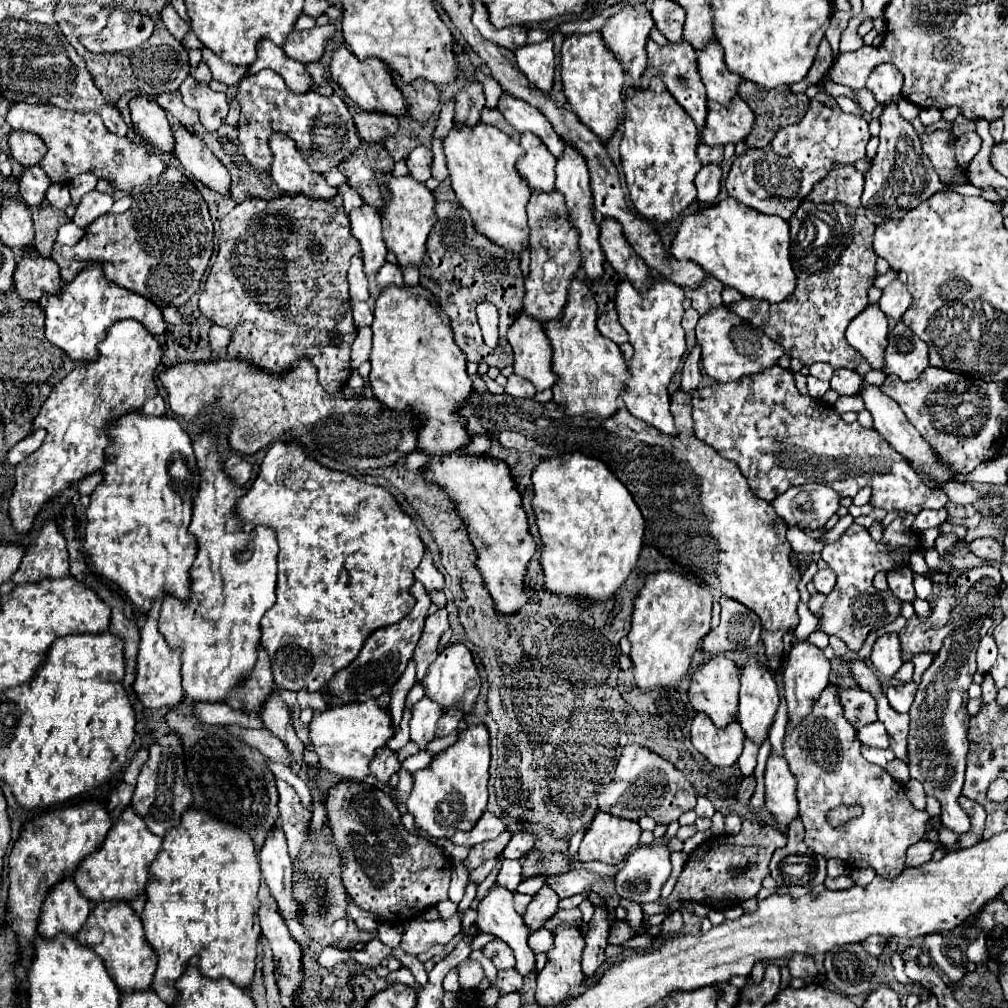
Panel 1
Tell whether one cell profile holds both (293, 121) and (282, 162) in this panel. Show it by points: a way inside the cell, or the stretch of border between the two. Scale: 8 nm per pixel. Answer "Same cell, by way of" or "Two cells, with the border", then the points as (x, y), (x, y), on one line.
Two cells, with the border (270, 173), (272, 152), (270, 151), (268, 139), (275, 132), (281, 131), (296, 142), (297, 150), (309, 163), (313, 172), (323, 175)

